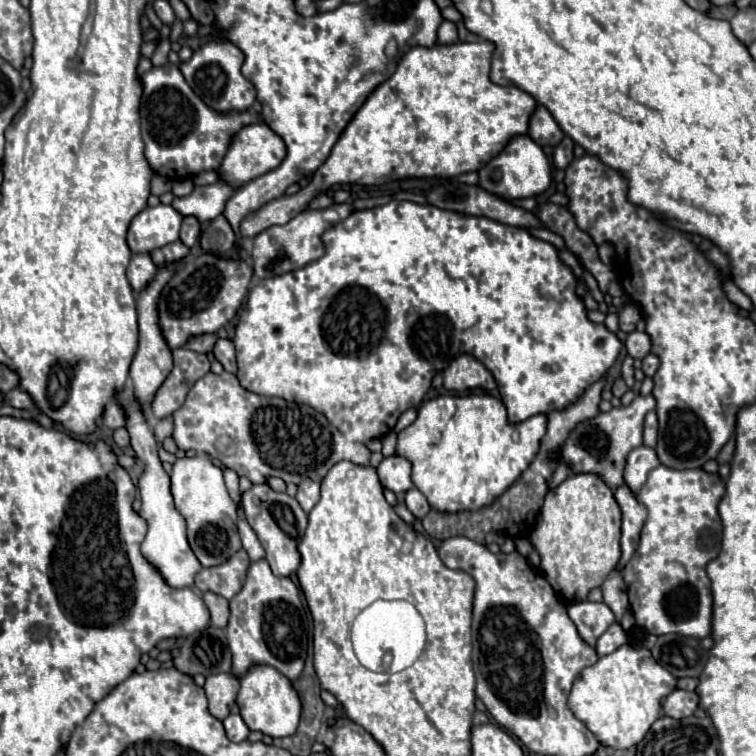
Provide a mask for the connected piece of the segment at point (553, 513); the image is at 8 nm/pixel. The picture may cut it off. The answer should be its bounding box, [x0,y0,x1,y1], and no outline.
[530,475,622,605]

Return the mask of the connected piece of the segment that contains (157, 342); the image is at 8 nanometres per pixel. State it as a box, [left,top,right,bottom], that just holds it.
[130,265,174,411]

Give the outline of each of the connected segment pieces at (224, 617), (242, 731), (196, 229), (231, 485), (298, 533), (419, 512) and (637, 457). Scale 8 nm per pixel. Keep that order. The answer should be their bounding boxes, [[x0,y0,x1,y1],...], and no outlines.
[[202,593,230,627],[222,715,250,743],[180,217,200,247],[224,469,240,503],[242,483,308,577],[406,487,430,519],[624,445,660,493]]

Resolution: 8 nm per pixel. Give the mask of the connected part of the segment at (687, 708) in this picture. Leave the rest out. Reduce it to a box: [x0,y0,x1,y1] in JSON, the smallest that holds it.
[662,689,700,719]

